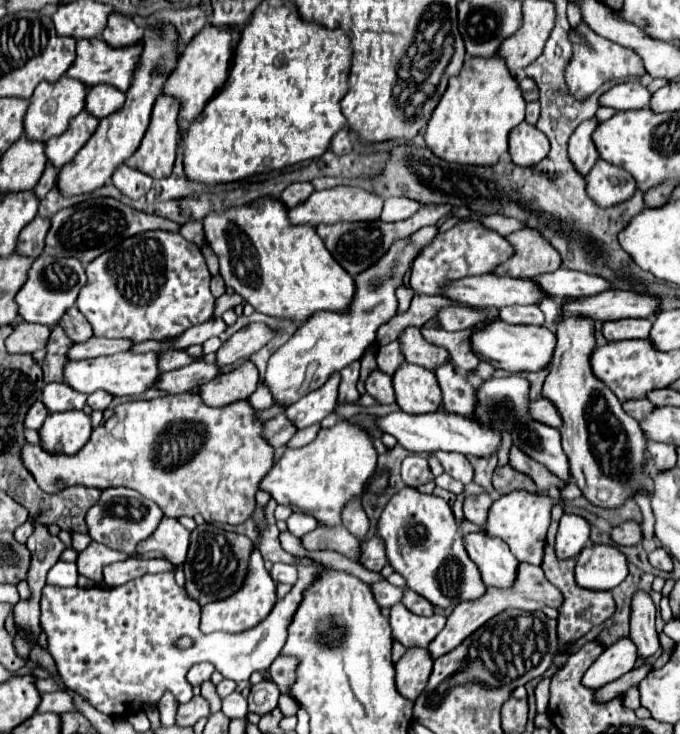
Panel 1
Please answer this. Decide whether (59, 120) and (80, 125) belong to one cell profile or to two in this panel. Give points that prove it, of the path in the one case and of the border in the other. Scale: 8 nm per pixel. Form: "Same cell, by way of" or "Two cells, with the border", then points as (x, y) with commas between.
Two cells, with the border (44, 145), (51, 138), (61, 136), (63, 132), (66, 132), (71, 120), (79, 112), (84, 111)

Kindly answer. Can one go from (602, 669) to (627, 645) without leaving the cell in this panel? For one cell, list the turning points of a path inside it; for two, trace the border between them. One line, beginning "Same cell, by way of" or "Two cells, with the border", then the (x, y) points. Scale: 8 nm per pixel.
Same cell, by way of (609, 664)

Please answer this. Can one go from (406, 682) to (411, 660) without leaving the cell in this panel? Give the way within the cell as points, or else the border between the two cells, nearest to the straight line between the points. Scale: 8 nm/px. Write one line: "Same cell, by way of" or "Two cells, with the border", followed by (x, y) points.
Same cell, by way of (406, 670)

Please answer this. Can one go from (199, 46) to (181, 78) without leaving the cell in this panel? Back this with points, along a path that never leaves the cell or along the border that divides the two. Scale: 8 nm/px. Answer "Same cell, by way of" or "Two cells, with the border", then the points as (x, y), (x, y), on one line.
Same cell, by way of (189, 78)

